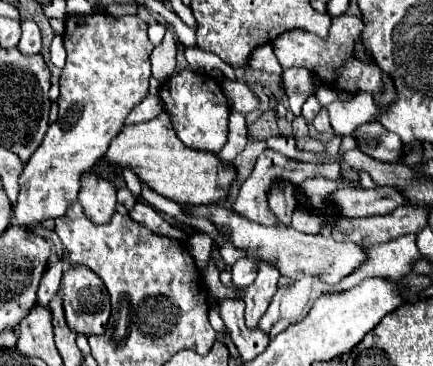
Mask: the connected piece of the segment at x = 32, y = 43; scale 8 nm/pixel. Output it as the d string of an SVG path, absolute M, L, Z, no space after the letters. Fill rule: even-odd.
M22 22L22 38L18 50L22 54L38 54L40 48L42 48L42 38L36 22Z

